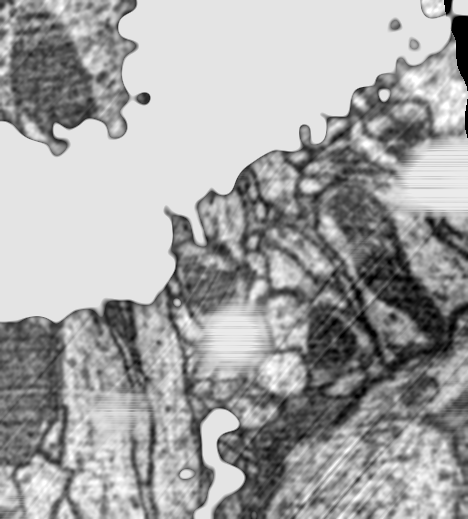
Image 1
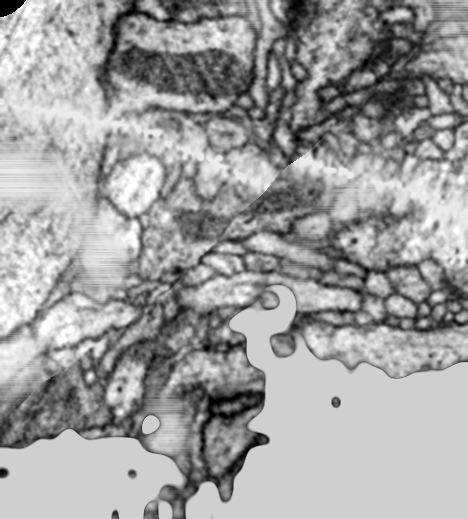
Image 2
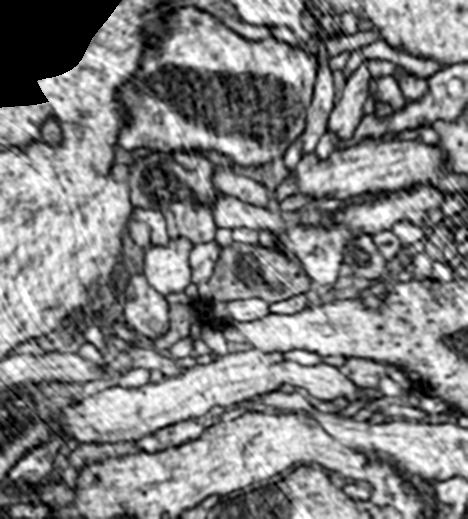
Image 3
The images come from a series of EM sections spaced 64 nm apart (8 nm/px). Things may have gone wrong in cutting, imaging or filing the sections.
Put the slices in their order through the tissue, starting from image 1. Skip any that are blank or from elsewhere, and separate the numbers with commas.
1, 3, 2

